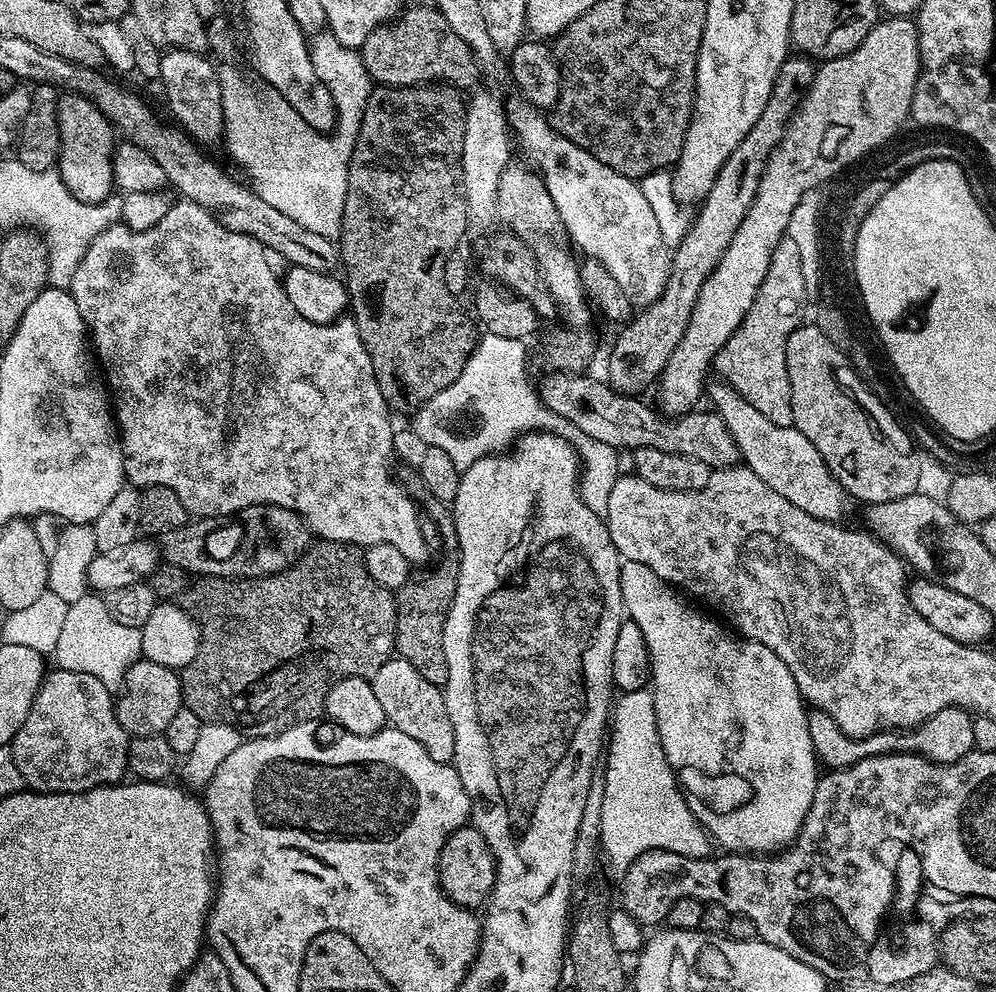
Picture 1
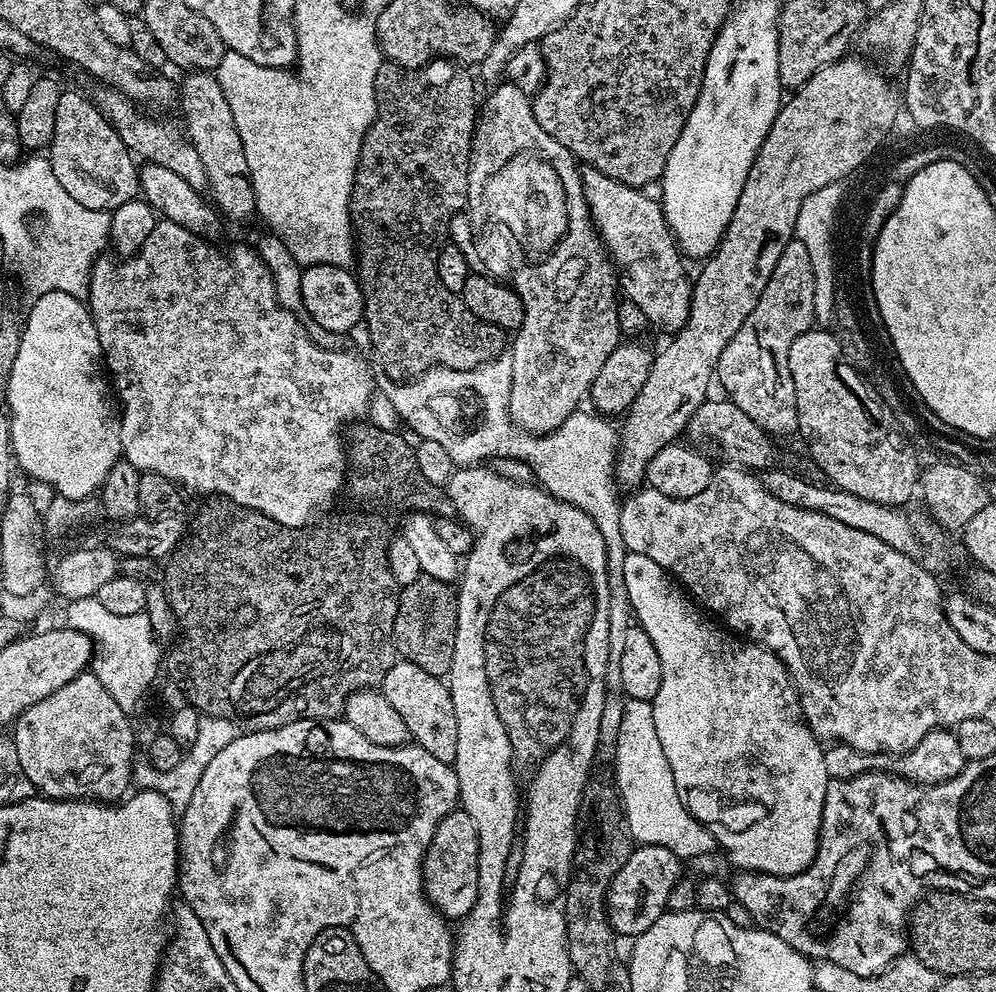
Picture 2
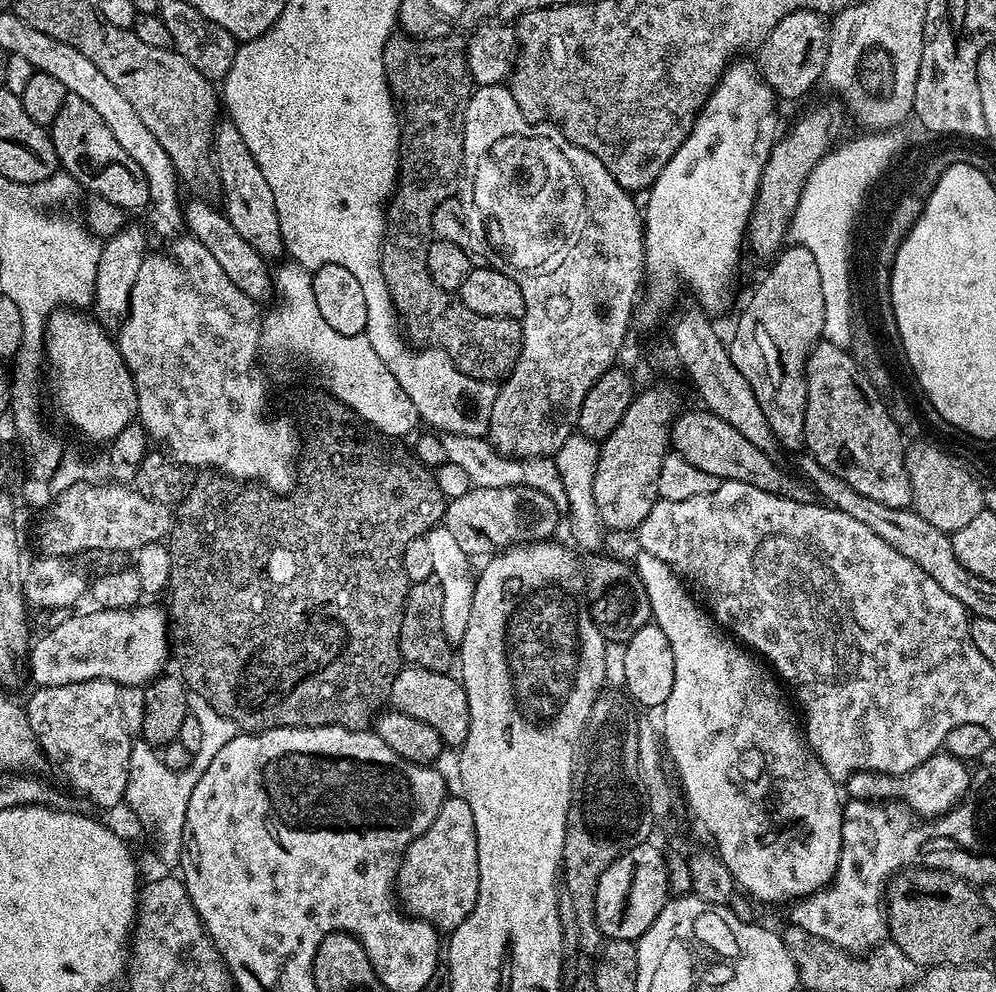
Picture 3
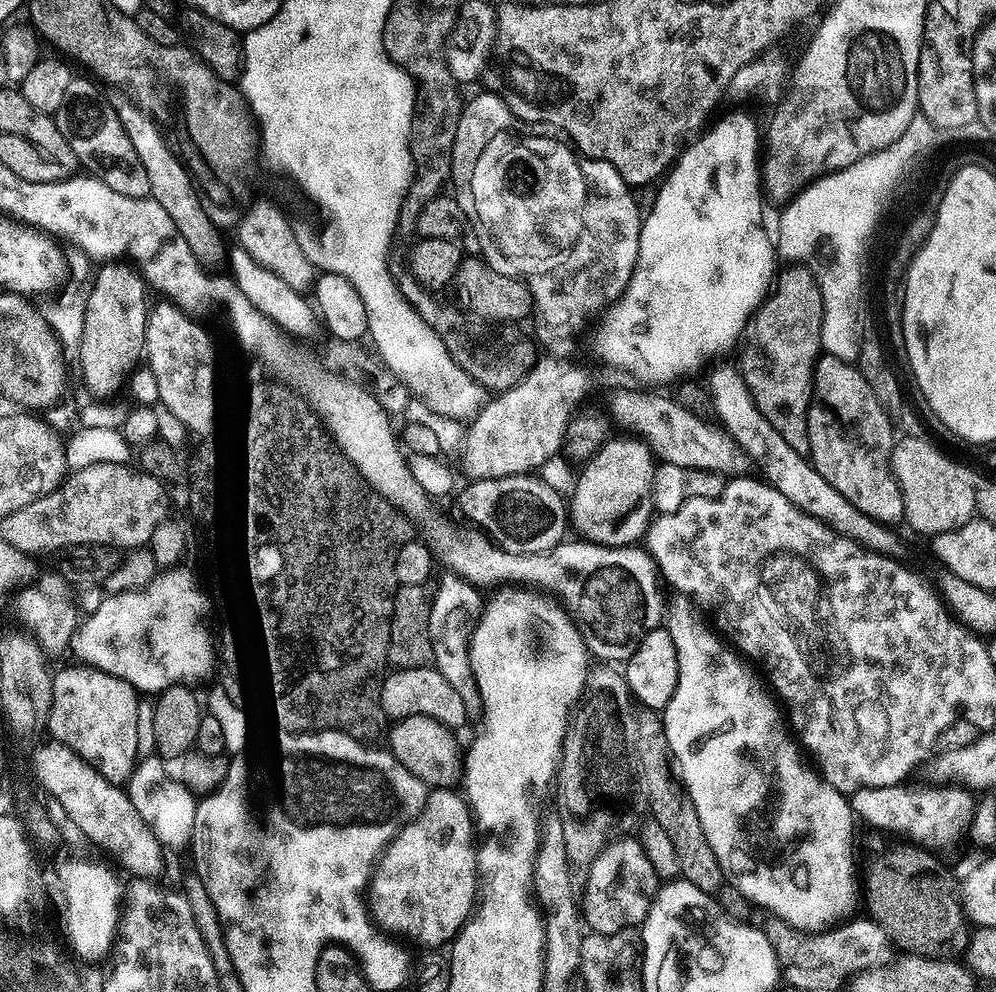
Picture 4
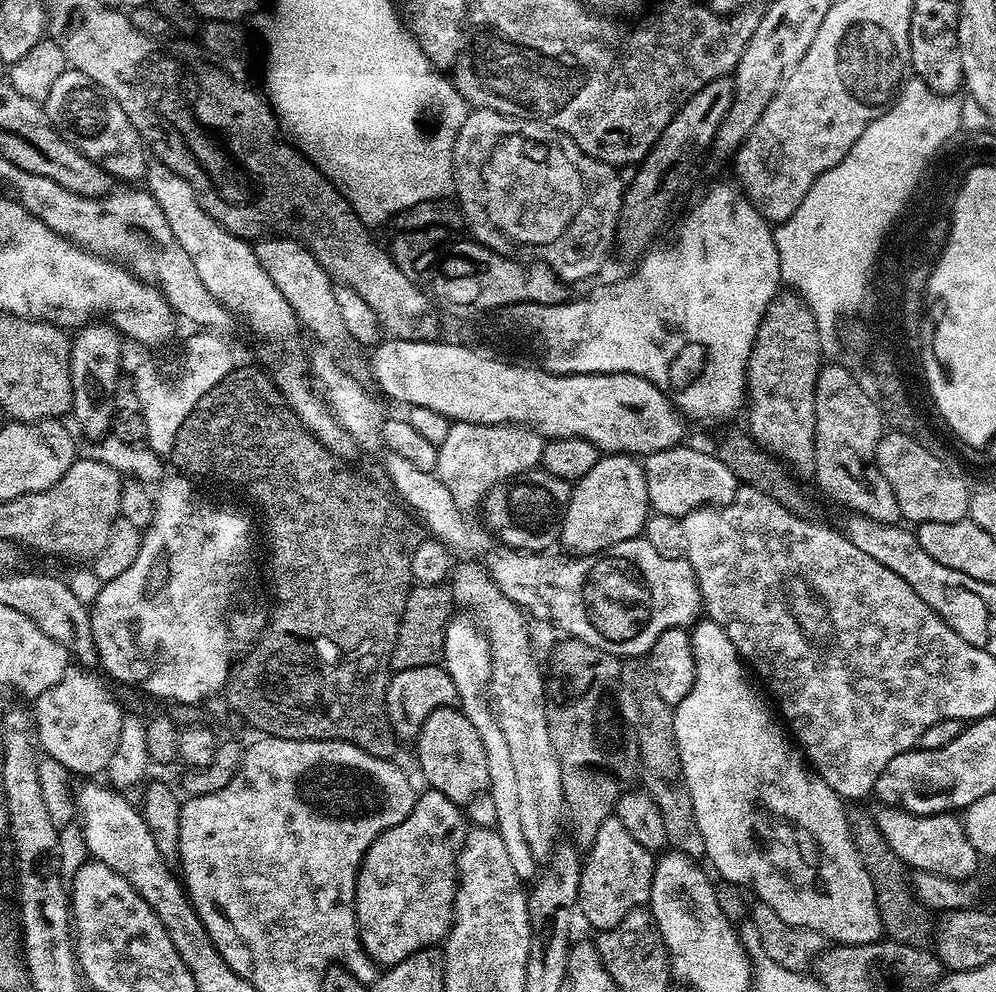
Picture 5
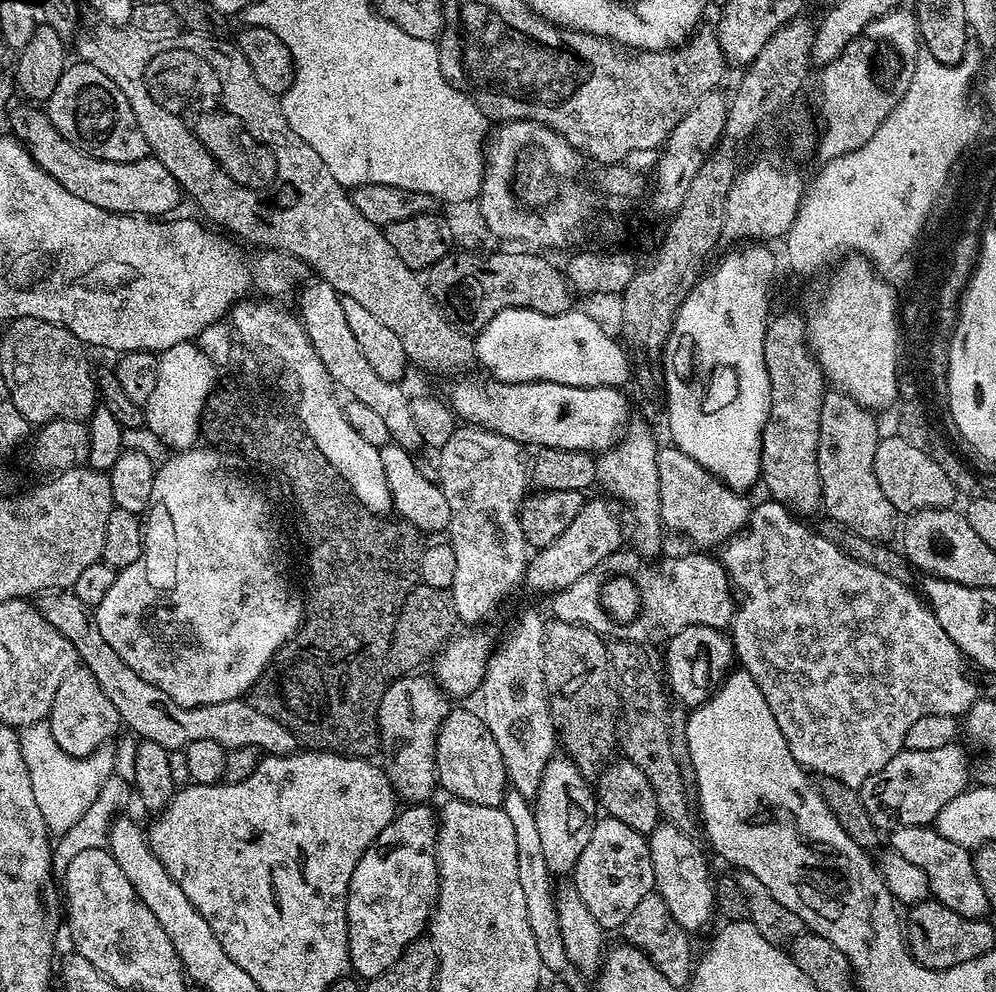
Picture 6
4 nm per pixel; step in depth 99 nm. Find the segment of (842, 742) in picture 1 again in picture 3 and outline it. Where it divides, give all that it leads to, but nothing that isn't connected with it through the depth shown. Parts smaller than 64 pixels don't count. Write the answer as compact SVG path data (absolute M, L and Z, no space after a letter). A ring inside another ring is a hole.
M938 751L926 758L914 770L901 776L891 776L881 772L855 772L846 781L847 795L854 800L874 800L877 802L896 801L907 804L921 818L935 818L955 808L972 787L972 772L965 761L954 758L946 751Z

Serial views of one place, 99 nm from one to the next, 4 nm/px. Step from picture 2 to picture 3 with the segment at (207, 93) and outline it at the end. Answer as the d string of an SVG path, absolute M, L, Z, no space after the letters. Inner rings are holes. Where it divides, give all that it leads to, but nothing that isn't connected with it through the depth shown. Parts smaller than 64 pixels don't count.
M224 118L217 123L212 129L212 165L216 167L216 173L220 179L220 187L222 189L223 211L228 216L231 225L241 234L254 248L260 252L262 257L270 258L276 256L279 252L283 253L286 248L286 242L280 233L280 223L278 222L278 214L274 210L274 194L270 191L270 185L266 182L266 177L262 175L262 170L258 170L258 162L254 162L254 158L250 154L250 150L246 150L246 142L242 142L242 134L238 134L238 130L233 126L232 121Z

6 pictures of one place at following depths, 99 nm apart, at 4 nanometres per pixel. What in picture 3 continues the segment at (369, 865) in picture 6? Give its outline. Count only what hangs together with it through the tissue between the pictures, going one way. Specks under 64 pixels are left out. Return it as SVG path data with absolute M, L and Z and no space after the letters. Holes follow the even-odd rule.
M455 795L445 799L438 818L405 850L396 883L403 911L417 920L428 921L444 934L451 933L474 910L480 881L474 814L463 795Z

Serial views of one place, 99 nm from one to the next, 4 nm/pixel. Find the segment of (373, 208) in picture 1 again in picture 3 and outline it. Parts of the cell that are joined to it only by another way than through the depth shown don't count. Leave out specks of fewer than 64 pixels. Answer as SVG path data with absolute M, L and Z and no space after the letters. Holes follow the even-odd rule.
M396 34L383 41L382 51L384 53L384 73L388 79L388 89L392 92L392 99L398 105L398 115L400 118L400 170L396 177L396 190L392 194L391 200L386 205L384 213L384 240L381 243L381 268L382 277L385 279L386 286L389 288L389 296L392 299L393 306L396 308L396 315L399 323L402 325L403 331L406 333L409 341L417 340L420 346L430 348L441 348L451 358L454 366L457 367L462 374L468 375L472 379L500 382L503 381L509 374L512 373L512 368L520 360L520 347L522 346L522 330L520 329L520 320L511 320L510 318L502 318L501 316L479 316L474 310L470 310L470 306L466 306L460 300L459 295L442 290L442 286L438 286L438 282L434 282L434 278L430 278L430 270L426 266L426 254L428 247L432 245L434 233L432 230L432 215L438 209L438 204L457 195L456 183L459 185L462 180L462 169L464 167L464 115L466 114L466 106L470 102L474 91L474 83L472 84L472 76L468 73L469 61L466 59L465 53L456 49L452 44L442 46L442 43L437 43L433 39L428 39L421 43L409 43L403 34Z

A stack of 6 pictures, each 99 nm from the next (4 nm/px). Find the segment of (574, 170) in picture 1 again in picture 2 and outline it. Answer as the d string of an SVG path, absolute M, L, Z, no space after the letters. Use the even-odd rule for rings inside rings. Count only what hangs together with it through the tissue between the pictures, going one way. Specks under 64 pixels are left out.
M585 167L582 172L584 197L588 203L588 213L596 225L600 243L604 245L613 265L618 269L618 284L626 295L627 303L638 306L642 314L656 327L665 328L668 334L675 334L684 327L690 314L693 281L690 272L684 269L685 261L676 243L675 236L669 228L661 201L646 198L639 188L631 188L598 170Z

